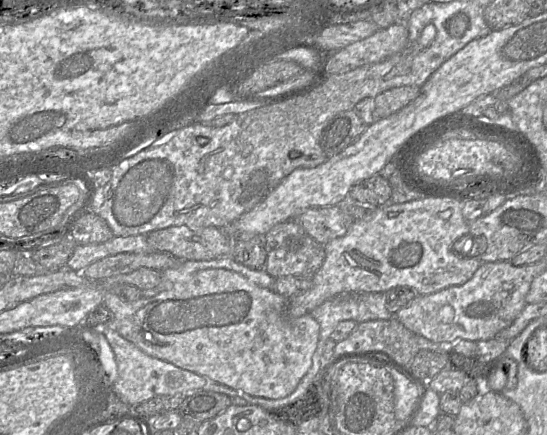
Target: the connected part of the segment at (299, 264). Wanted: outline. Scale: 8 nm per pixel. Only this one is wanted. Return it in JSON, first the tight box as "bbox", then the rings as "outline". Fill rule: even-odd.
{"bbox":[265,220,325,278],"outline":[[[296,220],[283,222],[265,234],[265,271],[273,278],[294,276],[312,278],[325,260],[325,244],[309,236]]]}

